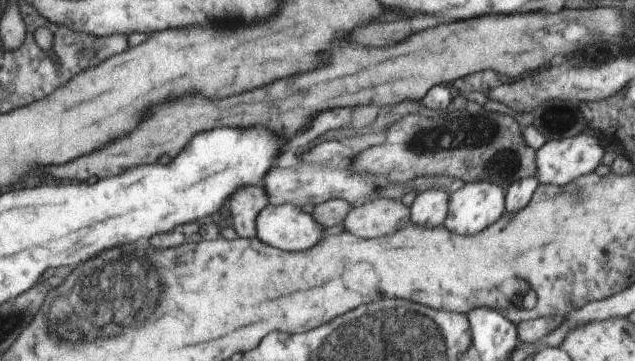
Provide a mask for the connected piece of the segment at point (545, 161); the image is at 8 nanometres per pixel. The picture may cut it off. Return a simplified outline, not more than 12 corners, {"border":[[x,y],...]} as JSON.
{"border":[[580,132],[535,151],[537,183],[566,185],[596,169],[602,147]]}

